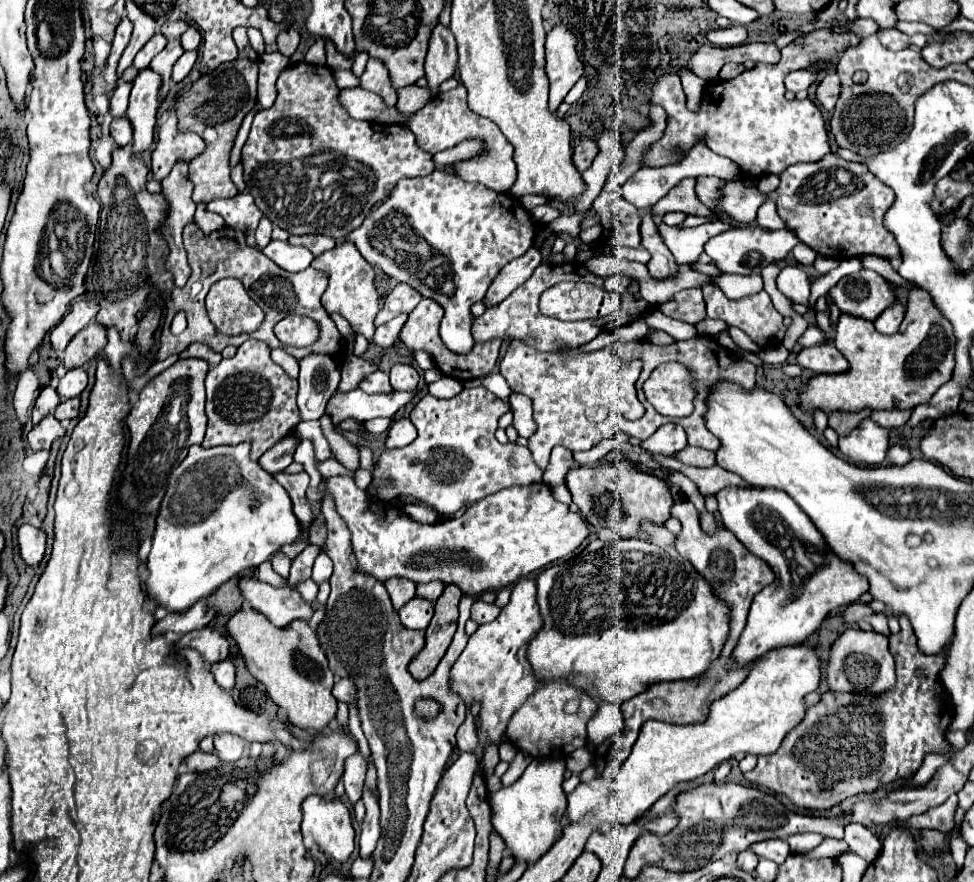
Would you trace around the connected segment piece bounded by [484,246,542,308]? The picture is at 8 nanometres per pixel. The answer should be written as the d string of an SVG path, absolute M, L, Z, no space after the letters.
M530 248L530 252L526 252L526 256L520 256L518 260L508 262L498 276L492 280L486 296L484 296L484 304L486 308L494 308L498 306L502 300L506 300L506 296L510 296L520 284L524 284L532 272L540 266L542 256L538 248Z

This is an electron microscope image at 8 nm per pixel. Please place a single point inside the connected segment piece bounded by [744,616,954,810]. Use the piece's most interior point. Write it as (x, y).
(849, 744)

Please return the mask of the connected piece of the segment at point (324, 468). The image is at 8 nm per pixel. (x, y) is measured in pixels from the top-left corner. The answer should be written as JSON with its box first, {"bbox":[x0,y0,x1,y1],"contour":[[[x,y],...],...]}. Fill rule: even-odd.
{"bbox":[316,460,354,478],"contour":[[[328,460],[326,464],[316,464],[318,466],[318,470],[324,474],[324,476],[350,476],[350,478],[354,478],[354,472],[352,470],[348,470],[348,468],[344,468],[338,460]]]}

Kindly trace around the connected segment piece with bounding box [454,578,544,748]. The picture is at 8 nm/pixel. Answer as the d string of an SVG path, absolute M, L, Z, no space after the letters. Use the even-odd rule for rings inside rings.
M522 578L516 582L510 604L502 608L498 620L482 624L478 632L470 636L462 658L454 664L454 690L466 700L466 704L474 700L482 702L478 716L478 738L482 748L488 740L500 744L500 736L506 730L512 712L542 684L526 658L526 648L538 630L542 630L542 622L536 602L536 580Z

